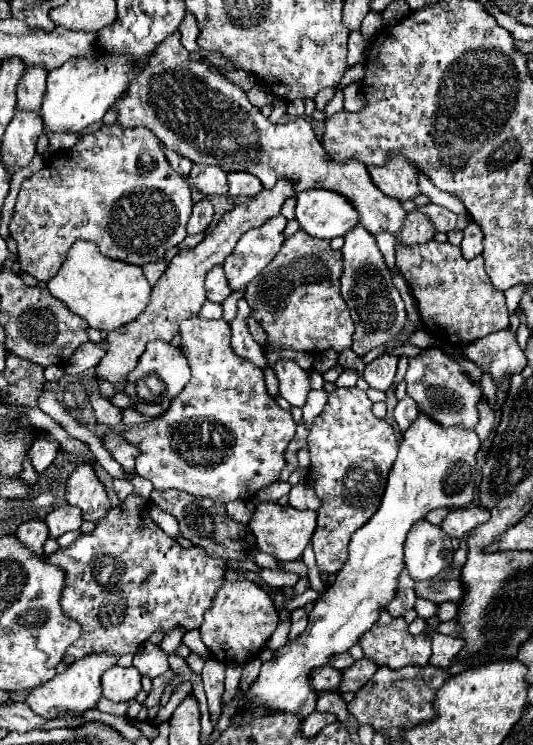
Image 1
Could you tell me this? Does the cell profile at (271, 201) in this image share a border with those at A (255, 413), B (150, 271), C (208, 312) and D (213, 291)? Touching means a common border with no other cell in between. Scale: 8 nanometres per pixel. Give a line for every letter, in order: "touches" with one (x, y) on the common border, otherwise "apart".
A: touches (183, 320)
B: touches (161, 276)
C: touches (201, 308)
D: touches (205, 278)

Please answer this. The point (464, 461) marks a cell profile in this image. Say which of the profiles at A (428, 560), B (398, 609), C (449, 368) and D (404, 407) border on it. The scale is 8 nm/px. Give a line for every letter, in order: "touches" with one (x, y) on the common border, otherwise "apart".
A: touches (405, 542)
B: touches (397, 588)
C: touches (442, 425)
D: touches (412, 423)

